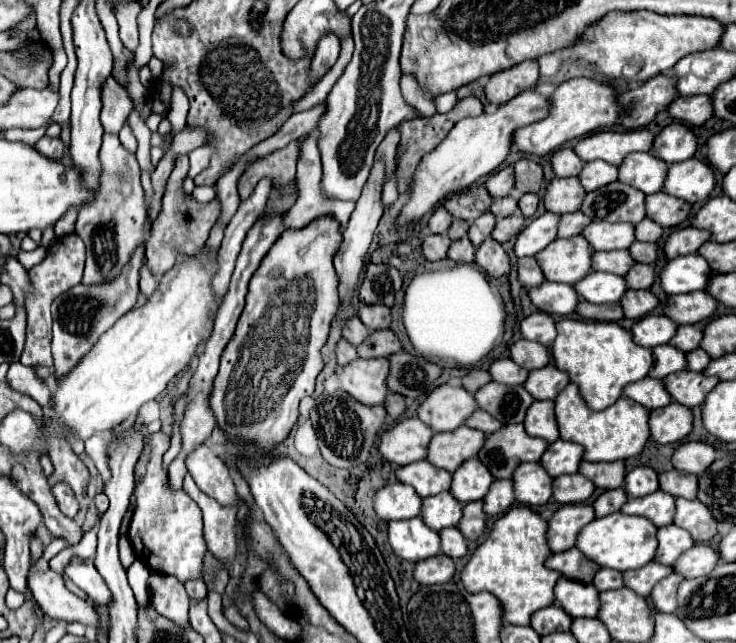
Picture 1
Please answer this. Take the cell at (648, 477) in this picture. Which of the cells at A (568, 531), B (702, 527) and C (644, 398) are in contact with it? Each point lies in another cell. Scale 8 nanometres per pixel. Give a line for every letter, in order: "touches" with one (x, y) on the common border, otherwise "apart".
A: apart
B: apart
C: apart

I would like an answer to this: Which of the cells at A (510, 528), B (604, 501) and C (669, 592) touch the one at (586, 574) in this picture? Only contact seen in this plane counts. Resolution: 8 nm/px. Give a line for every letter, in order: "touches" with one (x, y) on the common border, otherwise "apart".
A: touches (552, 568)
B: apart
C: apart

